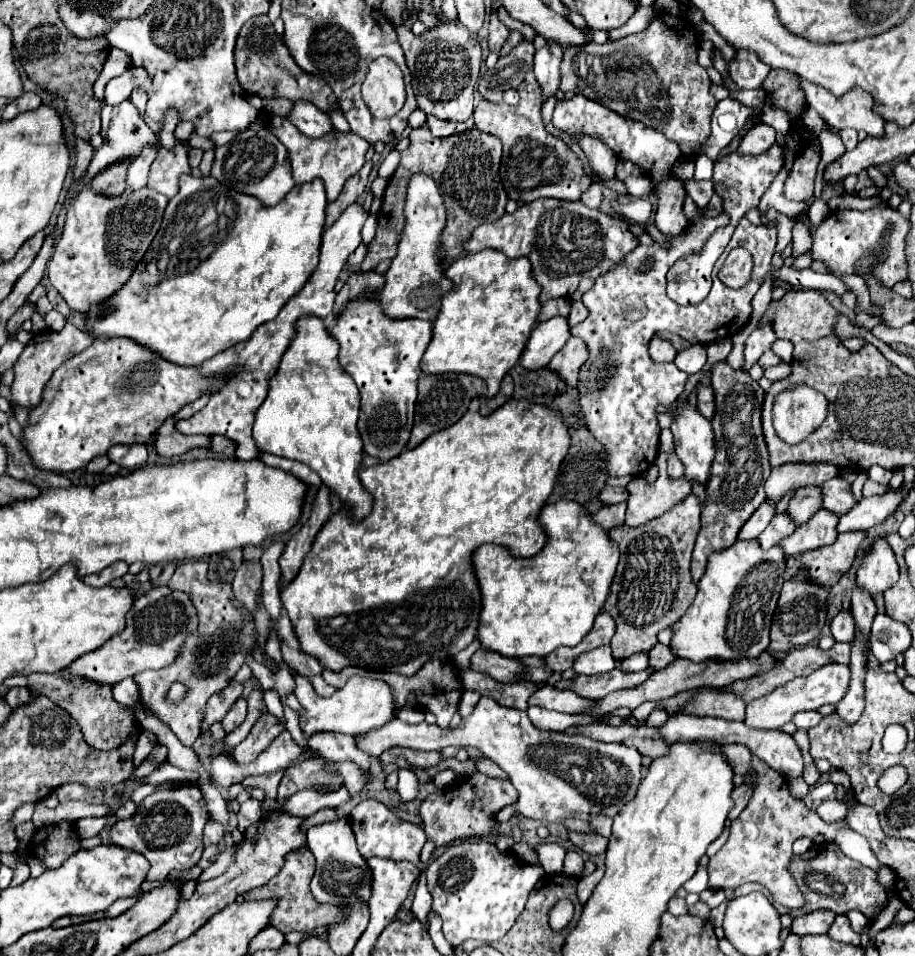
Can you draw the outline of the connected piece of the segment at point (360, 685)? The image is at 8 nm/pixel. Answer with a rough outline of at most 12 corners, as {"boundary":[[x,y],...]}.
{"boundary":[[294,675],[299,726],[363,734],[393,720],[385,682],[353,676],[329,698]]}

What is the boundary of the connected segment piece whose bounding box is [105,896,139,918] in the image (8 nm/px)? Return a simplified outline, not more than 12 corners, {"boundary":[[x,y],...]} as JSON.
{"boundary":[[139,898],[117,900],[105,916],[115,918],[129,910]]}

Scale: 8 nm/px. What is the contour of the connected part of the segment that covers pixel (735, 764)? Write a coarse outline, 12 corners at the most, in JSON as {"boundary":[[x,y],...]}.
{"boundary":[[741,744],[715,746],[729,758],[733,782],[751,768],[751,752]]}

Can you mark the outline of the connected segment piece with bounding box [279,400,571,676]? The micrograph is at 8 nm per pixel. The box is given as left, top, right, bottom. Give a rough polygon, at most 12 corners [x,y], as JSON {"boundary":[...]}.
{"boundary":[[479,400],[359,472],[279,596],[331,672],[477,634],[471,568],[545,544],[555,410]]}

